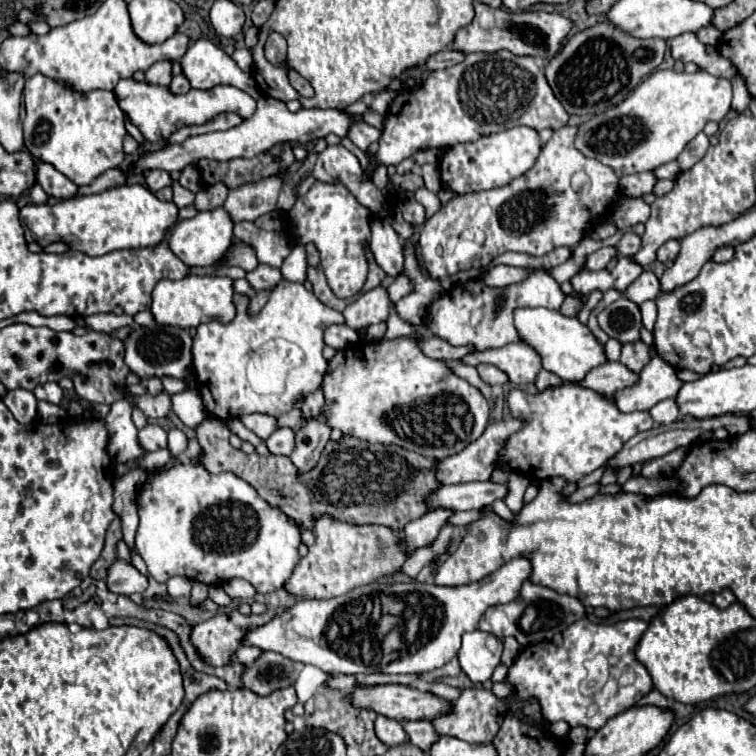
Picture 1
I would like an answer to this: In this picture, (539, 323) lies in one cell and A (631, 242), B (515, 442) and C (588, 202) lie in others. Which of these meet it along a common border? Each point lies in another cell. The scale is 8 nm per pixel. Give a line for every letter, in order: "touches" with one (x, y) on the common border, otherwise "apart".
A: apart
B: touches (572, 381)
C: apart

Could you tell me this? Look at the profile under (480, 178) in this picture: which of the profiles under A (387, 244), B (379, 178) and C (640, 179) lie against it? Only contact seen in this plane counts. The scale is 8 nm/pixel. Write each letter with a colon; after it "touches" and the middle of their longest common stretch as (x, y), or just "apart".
A: apart
B: apart
C: apart

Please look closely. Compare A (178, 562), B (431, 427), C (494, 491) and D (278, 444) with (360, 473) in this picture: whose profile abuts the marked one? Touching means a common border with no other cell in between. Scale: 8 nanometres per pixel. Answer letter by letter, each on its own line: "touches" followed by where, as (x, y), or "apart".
A: touches (255, 490)
B: touches (393, 444)
C: touches (431, 493)
D: touches (280, 454)

